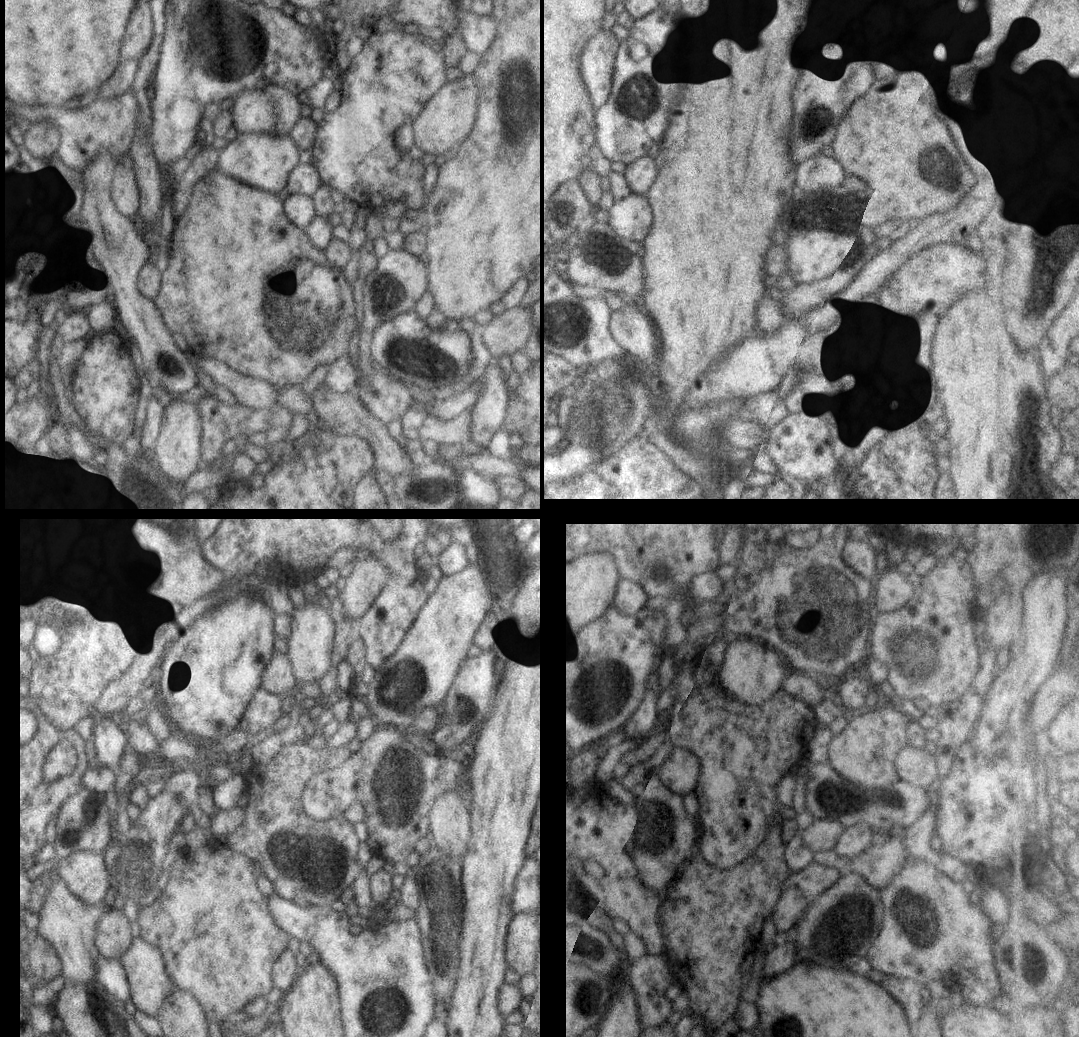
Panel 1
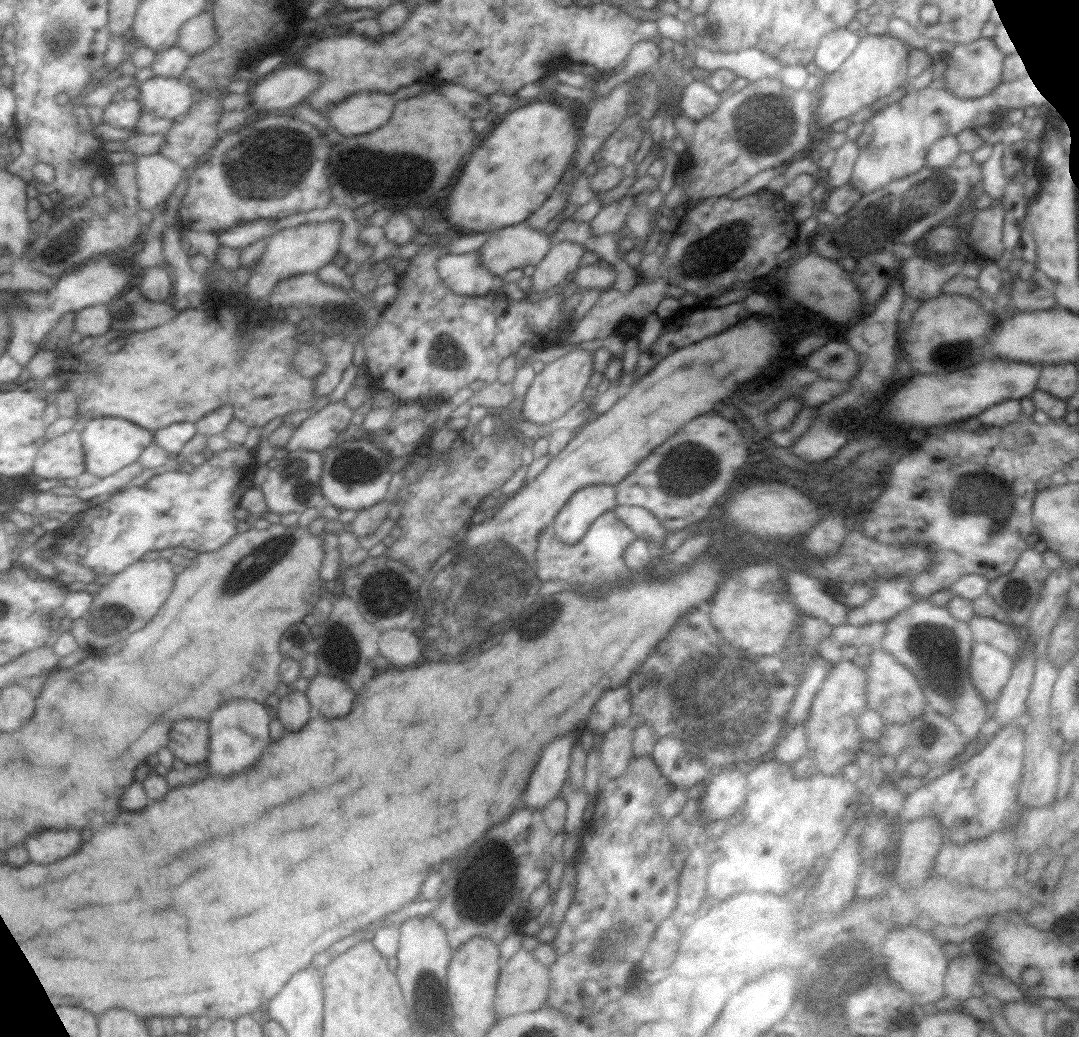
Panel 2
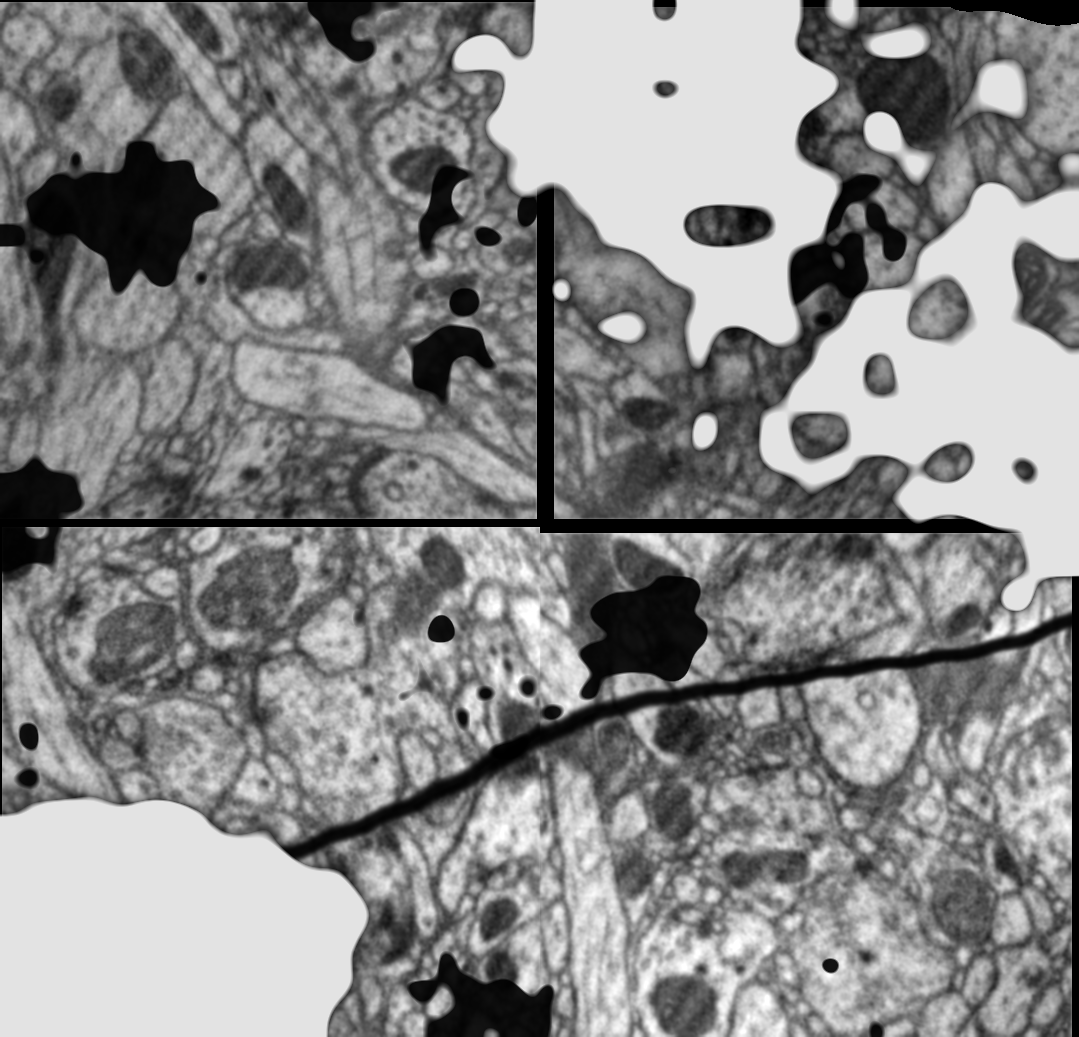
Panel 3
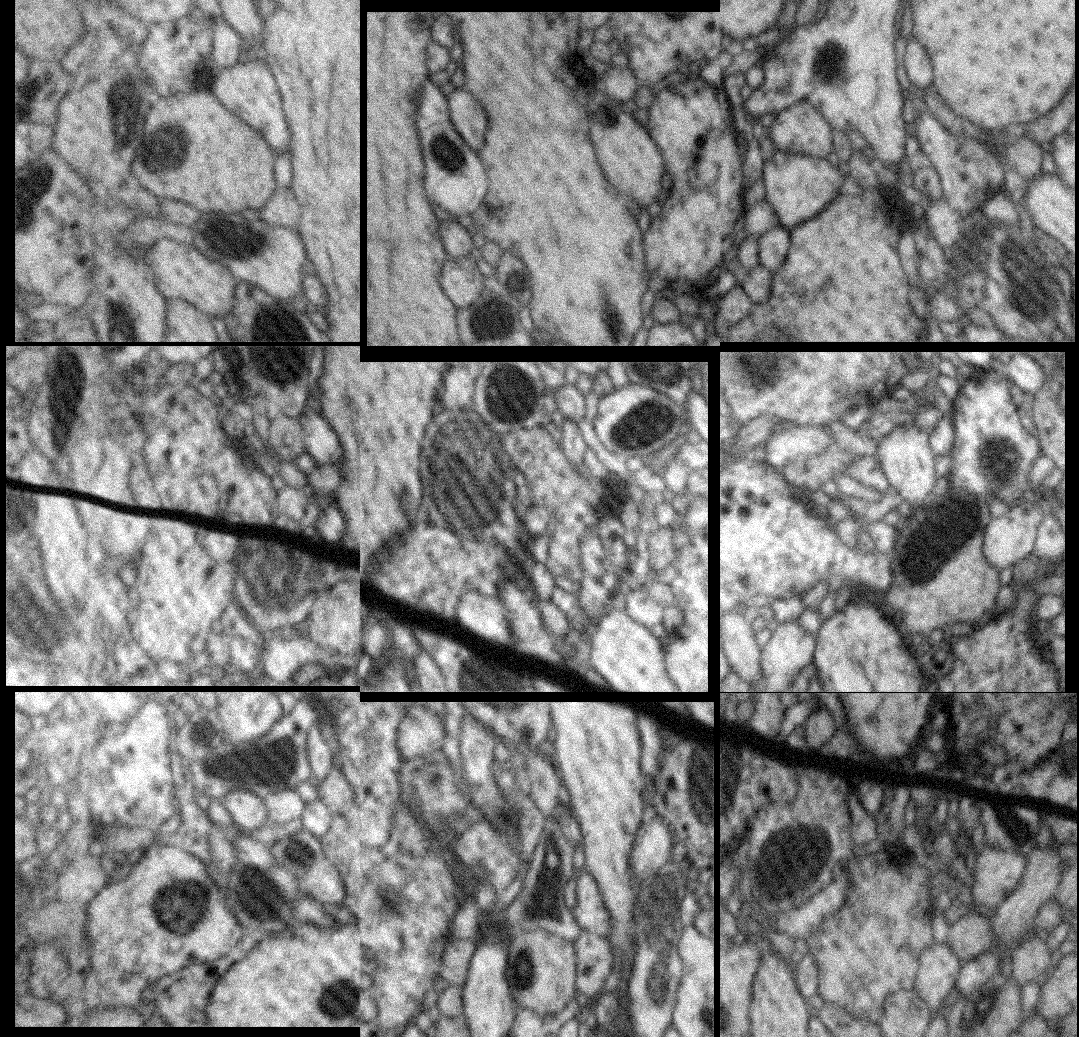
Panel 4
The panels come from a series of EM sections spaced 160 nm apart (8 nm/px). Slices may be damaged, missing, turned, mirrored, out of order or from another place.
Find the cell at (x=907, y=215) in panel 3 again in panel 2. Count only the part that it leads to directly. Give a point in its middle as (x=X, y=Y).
(x=112, y=442)

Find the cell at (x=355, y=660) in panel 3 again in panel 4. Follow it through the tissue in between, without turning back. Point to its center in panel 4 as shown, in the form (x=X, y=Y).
(x=345, y=618)

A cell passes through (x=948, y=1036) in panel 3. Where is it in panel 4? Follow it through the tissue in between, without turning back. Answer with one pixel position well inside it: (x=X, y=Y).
(x=938, y=970)

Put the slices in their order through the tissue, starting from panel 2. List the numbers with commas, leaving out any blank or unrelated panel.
2, 4, 1, 3

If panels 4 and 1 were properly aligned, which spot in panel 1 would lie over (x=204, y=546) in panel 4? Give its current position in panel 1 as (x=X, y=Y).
(x=906, y=599)

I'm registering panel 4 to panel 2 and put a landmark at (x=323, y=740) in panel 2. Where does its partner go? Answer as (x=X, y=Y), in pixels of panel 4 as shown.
(x=433, y=258)

